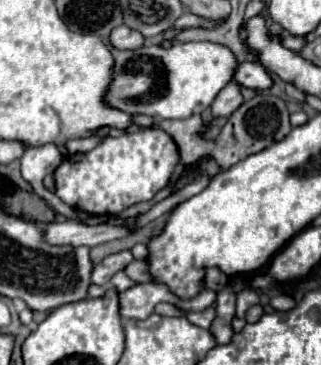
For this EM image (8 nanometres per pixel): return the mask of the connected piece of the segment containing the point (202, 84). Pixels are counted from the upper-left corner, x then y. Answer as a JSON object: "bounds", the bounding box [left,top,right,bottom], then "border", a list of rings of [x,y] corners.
{"bounds":[104,43,238,119],"border":[[[174,43],[168,47],[140,47],[136,51],[116,51],[112,47],[114,67],[112,81],[104,93],[104,103],[128,115],[144,113],[158,119],[186,119],[202,113],[218,91],[232,81],[238,59],[222,45],[200,43]]]}

